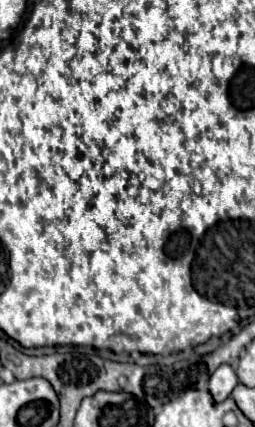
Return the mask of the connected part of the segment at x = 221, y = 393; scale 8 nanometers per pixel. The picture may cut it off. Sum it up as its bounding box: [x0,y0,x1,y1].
[210,365,238,403]

